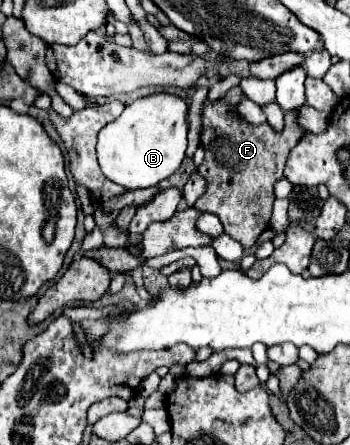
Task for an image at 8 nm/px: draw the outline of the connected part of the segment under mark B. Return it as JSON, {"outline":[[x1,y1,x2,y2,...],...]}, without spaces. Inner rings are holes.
{"outline":[[168,93,136,99,128,105,116,121,108,123,98,133,96,155,102,173,130,191,154,187,168,179,180,167,186,153,186,109,188,107,180,97]]}

